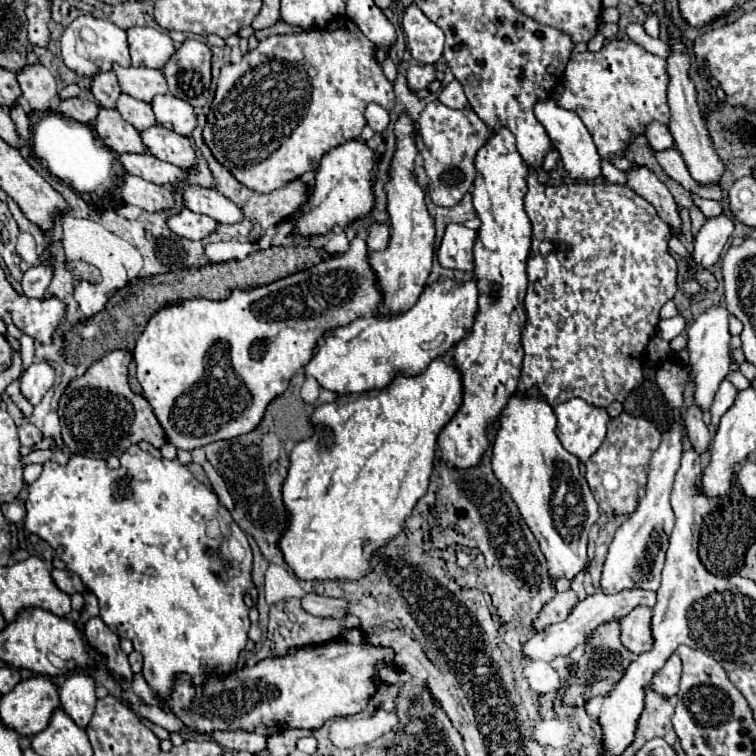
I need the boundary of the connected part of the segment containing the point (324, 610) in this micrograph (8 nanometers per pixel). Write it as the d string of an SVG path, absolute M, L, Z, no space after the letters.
M307 594L303 600L303 608L313 616L327 616L327 618L345 618L347 602L345 598L329 598L319 594Z

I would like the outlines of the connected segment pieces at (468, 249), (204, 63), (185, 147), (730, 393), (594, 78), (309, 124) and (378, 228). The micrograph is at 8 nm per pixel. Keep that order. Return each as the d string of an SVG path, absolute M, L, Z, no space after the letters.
M449 224L441 240L437 258L443 268L473 272L473 242L477 238L475 230L463 224Z
M185 40L163 74L175 98L203 108L211 94L211 48L201 40Z
M153 126L141 132L141 138L143 138L143 144L151 150L151 154L157 156L159 160L175 164L183 170L191 170L197 166L197 154L189 138L173 134L163 126Z
M723 382L719 386L719 390L715 394L715 402L713 402L711 410L709 410L711 412L711 424L715 424L715 426L719 424L721 416L729 410L729 406L733 406L735 398L737 398L737 388L731 382Z
M607 40L599 52L587 50L583 54L575 54L569 60L565 76L563 76L565 88L561 94L553 94L553 100L557 102L557 106L575 112L583 120L583 124L587 126L587 130L593 136L593 142L595 142L601 158L611 162L615 158L625 158L629 144L637 136L643 136L651 122L669 124L669 106L667 106L667 96L665 96L667 82L669 82L669 76L665 72L663 58L647 52L645 48L641 48L635 42Z
M337 18L319 30L269 36L261 40L259 46L247 52L239 64L221 68L209 114L209 118L215 120L207 120L207 126L203 128L205 144L211 148L213 156L247 188L261 194L283 188L307 170L315 170L323 154L331 148L359 138L367 124L363 112L369 102L381 104L387 110L393 106L393 86L385 78L375 52L377 46L373 46L373 42L369 42L369 38L365 38L359 26L349 18Z
M371 224L367 230L367 246L369 250L383 250L389 242L389 226L387 224Z

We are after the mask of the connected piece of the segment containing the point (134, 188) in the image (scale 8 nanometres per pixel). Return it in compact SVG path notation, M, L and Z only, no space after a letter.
M127 174L121 180L119 192L127 204L139 206L147 212L163 212L163 210L171 210L175 206L173 188L157 186L143 178L131 176L131 174Z

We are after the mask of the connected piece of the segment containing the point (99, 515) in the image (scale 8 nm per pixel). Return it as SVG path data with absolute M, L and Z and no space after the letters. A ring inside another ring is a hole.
M43 436L43 440L33 446L33 450L53 448L67 452L67 464L57 464L53 460L43 464L39 480L29 486L25 528L51 544L55 556L99 598L99 616L103 622L117 636L129 638L135 650L143 654L143 678L147 684L165 698L171 694L169 690L177 672L189 672L193 684L201 684L211 670L221 674L231 672L239 652L247 644L249 610L243 596L253 586L253 556L247 536L237 528L231 514L219 506L215 492L195 480L179 460L159 460L143 452L137 444L121 454L121 466L117 470L109 470L103 458L85 458L69 452L61 440L51 436ZM213 518L219 520L223 530L229 530L229 538L235 538L245 548L245 558L239 568L229 568L219 548L213 556L207 554L207 522Z

